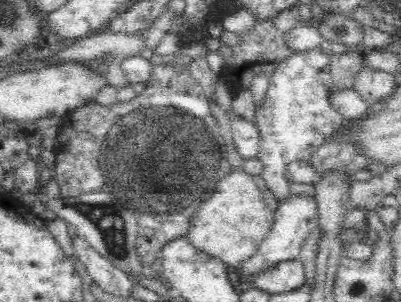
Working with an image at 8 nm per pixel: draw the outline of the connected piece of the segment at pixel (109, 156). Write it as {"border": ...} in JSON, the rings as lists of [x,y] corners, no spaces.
{"border":[[[161,67],[161,77],[151,81],[139,97],[125,105],[109,107],[96,102],[74,108],[63,116],[56,145],[56,179],[62,198],[81,197],[87,193],[109,193],[121,207],[129,209],[137,222],[135,252],[141,271],[161,257],[165,246],[185,237],[190,219],[201,203],[205,203],[218,181],[233,169],[227,160],[228,146],[221,137],[218,122],[210,115],[209,97],[202,92],[189,73],[173,73]]]}

